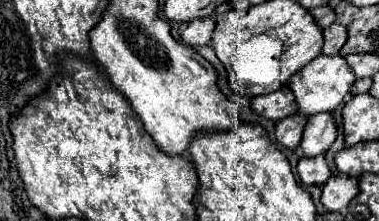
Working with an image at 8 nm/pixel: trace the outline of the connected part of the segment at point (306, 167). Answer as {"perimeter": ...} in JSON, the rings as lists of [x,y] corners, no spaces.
{"perimeter":[[[322,154],[314,156],[314,158],[302,156],[300,162],[298,162],[298,176],[306,186],[324,184],[330,178],[330,168],[328,168]]]}

